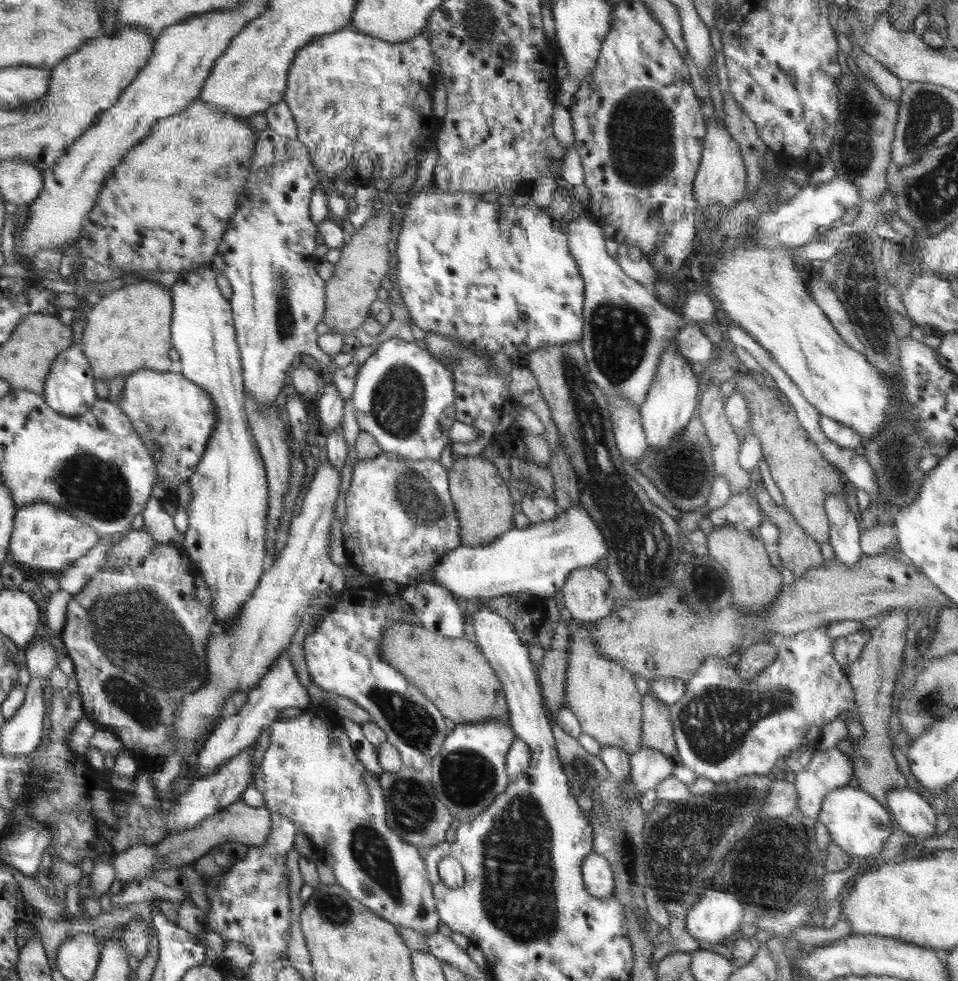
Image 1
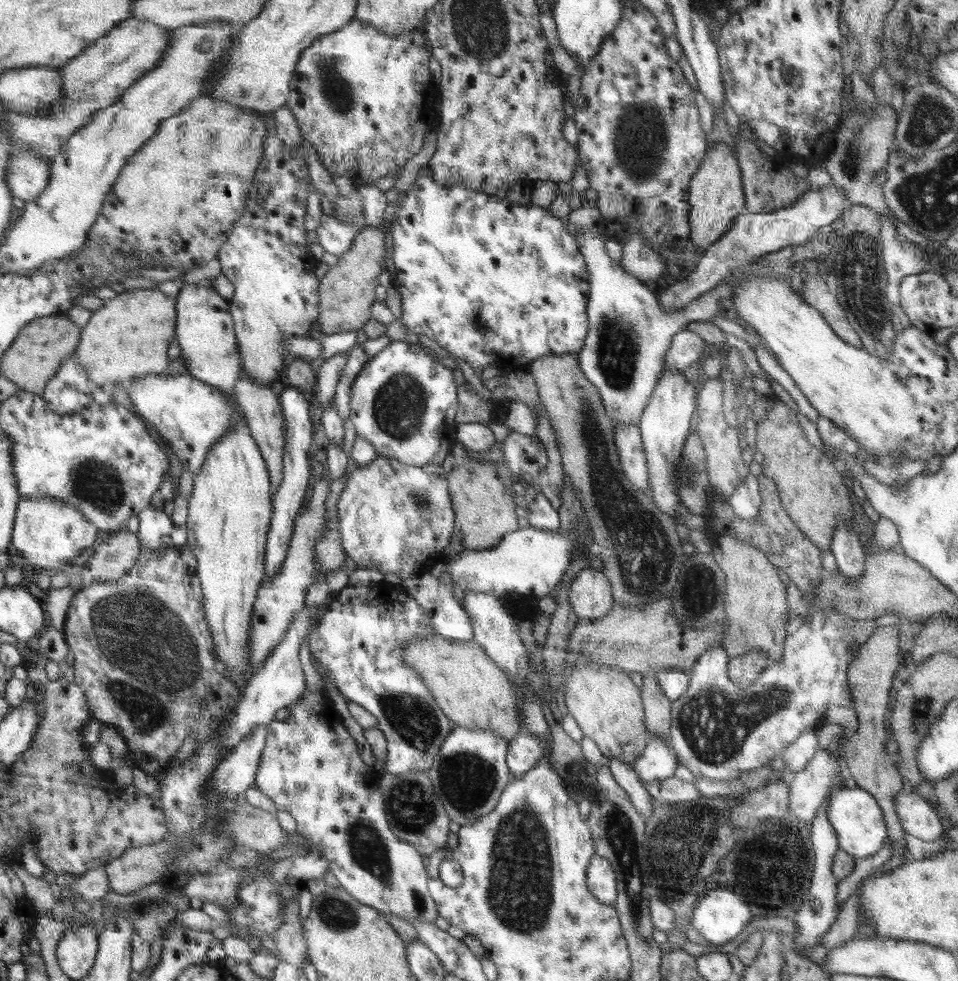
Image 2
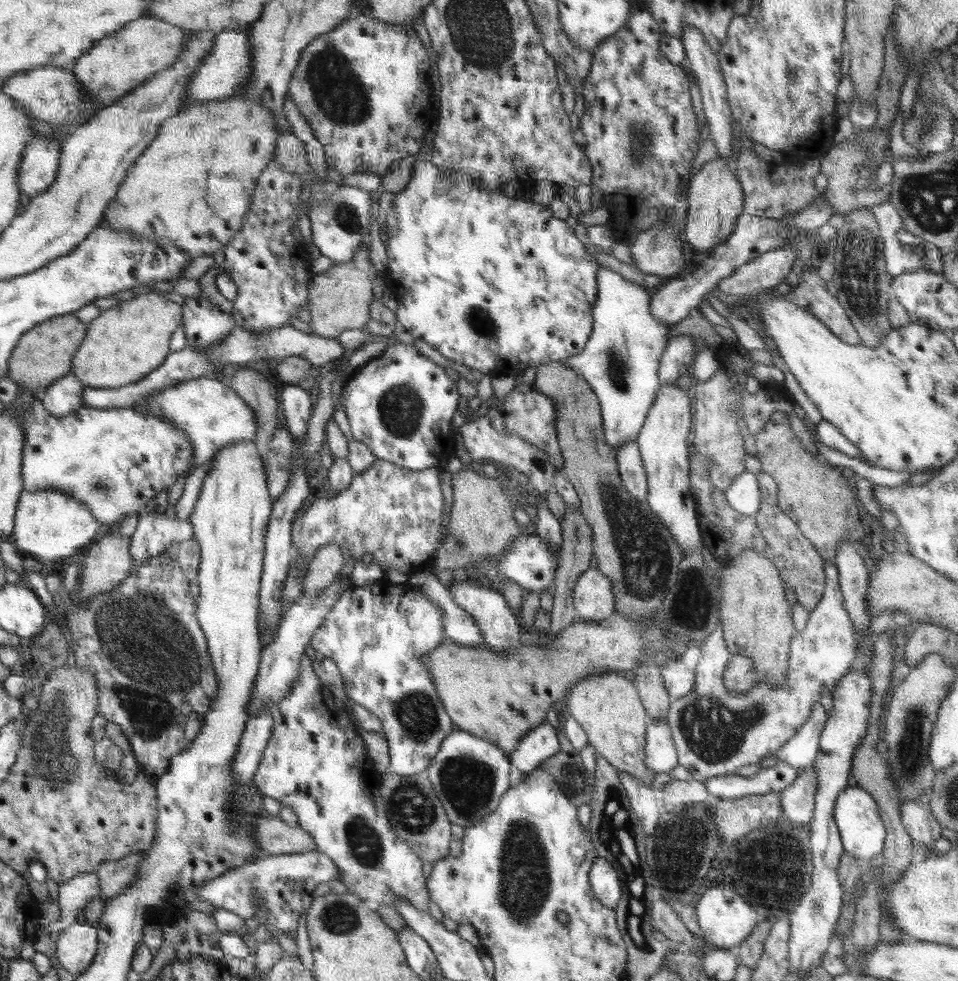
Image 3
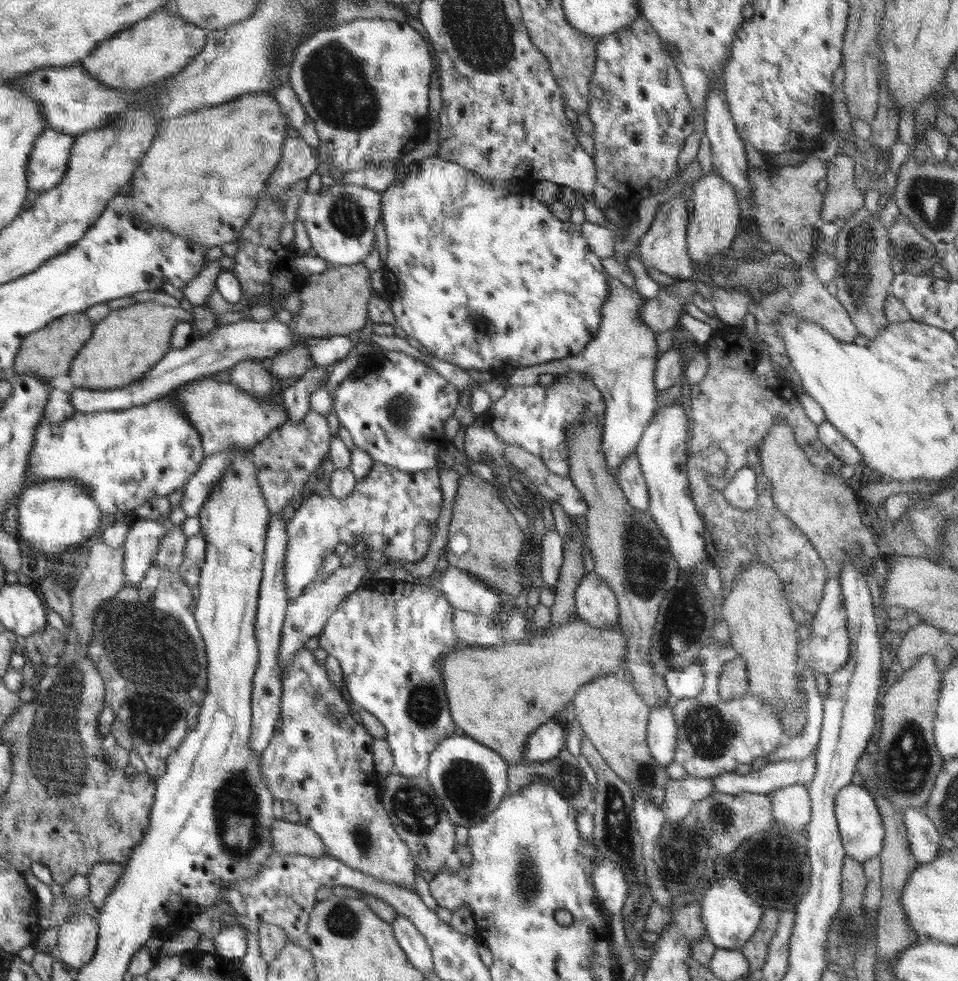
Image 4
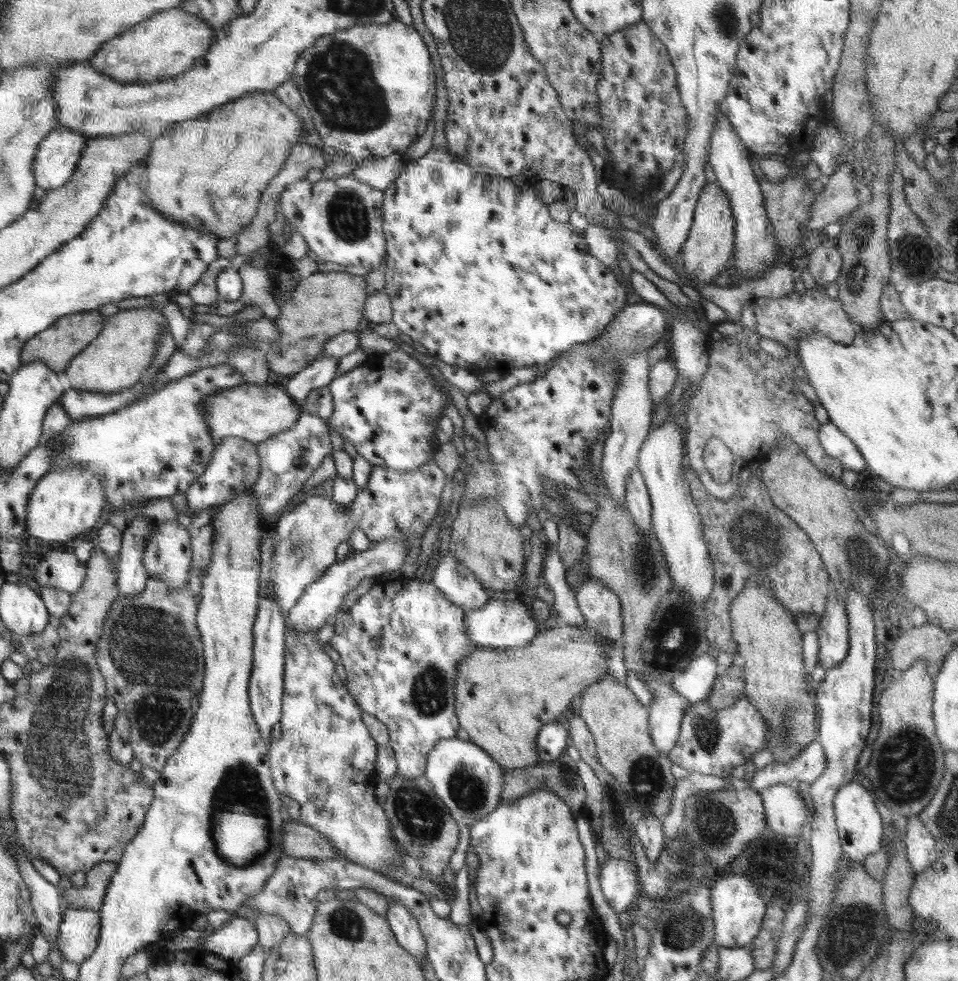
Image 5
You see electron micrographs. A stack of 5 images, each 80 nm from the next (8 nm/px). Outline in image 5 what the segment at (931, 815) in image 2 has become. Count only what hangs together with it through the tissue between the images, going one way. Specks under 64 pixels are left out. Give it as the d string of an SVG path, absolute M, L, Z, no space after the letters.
M912 815L904 820L906 828L902 839L905 842L908 864L912 866L914 875L917 875L928 870L942 851L938 850L938 842L923 825L918 815Z

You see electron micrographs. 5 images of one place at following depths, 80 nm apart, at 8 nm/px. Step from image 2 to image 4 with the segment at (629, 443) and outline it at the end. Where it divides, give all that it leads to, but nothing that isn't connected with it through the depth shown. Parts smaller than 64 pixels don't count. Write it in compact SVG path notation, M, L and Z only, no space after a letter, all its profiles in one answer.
M630 454L617 470L617 481L628 502L635 509L646 511L649 507L649 492L635 454Z

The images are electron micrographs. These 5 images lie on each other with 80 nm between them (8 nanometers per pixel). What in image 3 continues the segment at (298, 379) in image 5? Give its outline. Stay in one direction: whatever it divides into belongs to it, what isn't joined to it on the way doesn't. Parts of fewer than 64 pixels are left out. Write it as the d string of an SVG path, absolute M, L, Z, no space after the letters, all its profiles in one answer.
M298 385L280 387L279 397L286 419L286 428L295 442L303 442L308 429L308 421L313 410L309 392Z

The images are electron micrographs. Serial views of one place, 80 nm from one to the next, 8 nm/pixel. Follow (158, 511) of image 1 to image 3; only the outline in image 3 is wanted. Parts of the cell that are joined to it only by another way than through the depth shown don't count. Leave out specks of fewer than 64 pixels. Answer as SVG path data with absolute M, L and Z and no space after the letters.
M156 513L140 515L136 531L129 538L133 568L141 567L149 558L164 554L173 542L179 544L190 540L193 534L192 525L187 519L171 520L165 514Z

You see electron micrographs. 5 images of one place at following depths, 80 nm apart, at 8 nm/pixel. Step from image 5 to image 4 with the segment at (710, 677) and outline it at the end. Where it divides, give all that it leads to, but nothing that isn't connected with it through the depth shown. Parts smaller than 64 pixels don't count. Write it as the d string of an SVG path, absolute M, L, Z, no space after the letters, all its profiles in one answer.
M697 659L686 667L672 668L666 673L663 681L669 691L669 703L698 696L703 687L703 672L702 663Z

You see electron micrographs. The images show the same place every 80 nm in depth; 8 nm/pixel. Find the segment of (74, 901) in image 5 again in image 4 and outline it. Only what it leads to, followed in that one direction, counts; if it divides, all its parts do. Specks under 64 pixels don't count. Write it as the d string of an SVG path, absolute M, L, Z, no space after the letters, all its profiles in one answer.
M125 861L120 863L101 862L92 868L91 872L86 875L90 891L88 891L88 900L100 910L106 901L106 897L112 893L112 888L120 881L122 872L126 867Z

